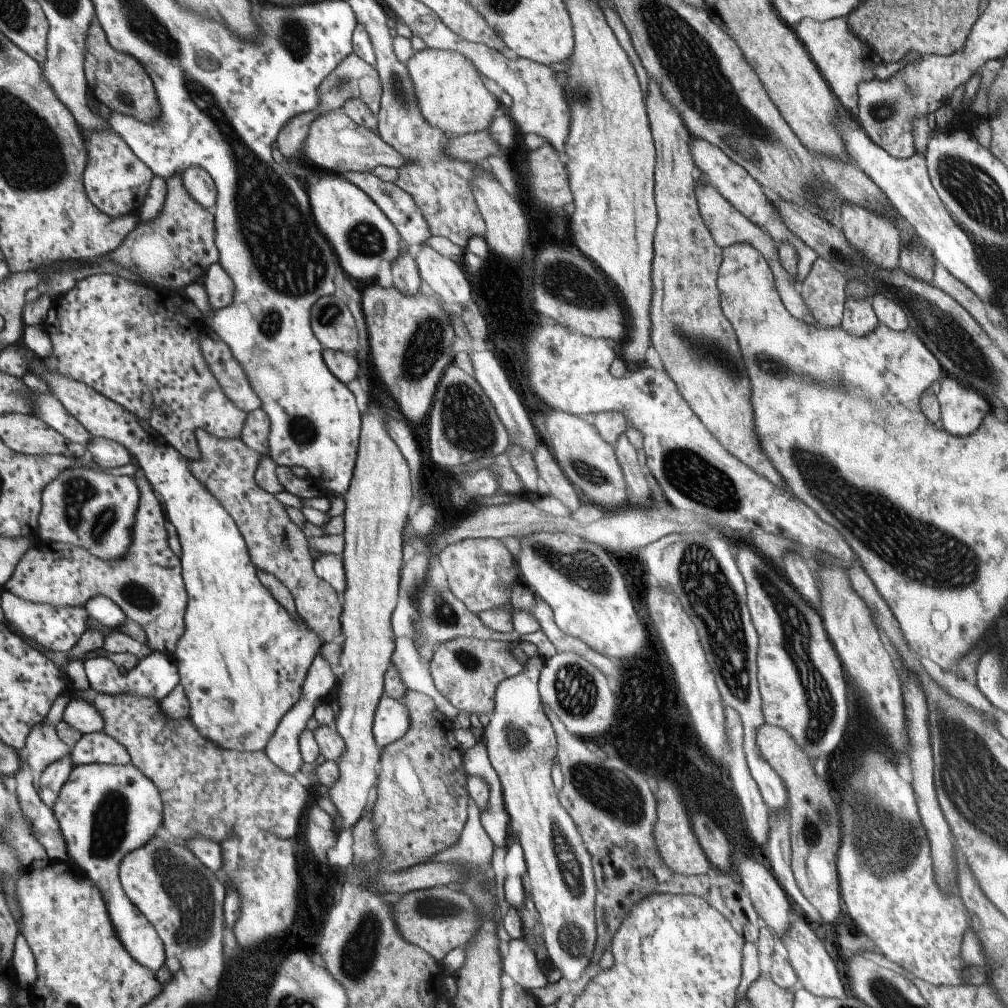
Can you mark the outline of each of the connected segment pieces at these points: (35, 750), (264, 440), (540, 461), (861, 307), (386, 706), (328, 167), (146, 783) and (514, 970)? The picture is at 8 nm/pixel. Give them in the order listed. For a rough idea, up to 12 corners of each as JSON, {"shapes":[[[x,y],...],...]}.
{"shapes":[[[36,724],[24,746],[26,761],[43,774],[71,755],[57,727]],[[265,409],[248,414],[241,440],[270,454],[271,419]],[[542,441],[531,453],[544,493],[570,511],[580,507],[573,485]],[[847,297],[840,327],[868,335],[878,320],[870,299]],[[383,695],[373,717],[377,746],[394,743],[409,726],[402,701]],[[339,109],[321,115],[304,154],[325,172],[374,172],[405,159]],[[132,762],[77,765],[54,813],[103,891],[122,945],[155,972],[166,946],[120,866],[164,826]],[[542,660],[497,685],[481,735],[537,914],[516,910],[505,974],[570,983],[596,942],[590,856],[550,775]]]}

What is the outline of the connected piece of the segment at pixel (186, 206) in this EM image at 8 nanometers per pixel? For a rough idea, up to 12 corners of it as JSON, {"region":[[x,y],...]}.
{"region":[[183,174],[110,261],[172,292],[220,262],[215,216]]}

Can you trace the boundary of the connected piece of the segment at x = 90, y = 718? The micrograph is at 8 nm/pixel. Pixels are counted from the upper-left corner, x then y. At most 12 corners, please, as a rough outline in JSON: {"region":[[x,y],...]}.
{"region":[[83,697],[71,699],[63,720],[82,734],[106,727],[101,711]]}

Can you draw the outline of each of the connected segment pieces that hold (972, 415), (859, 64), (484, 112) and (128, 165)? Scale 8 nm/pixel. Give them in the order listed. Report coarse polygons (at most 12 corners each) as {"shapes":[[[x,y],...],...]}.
{"shapes":[[[949,375],[939,380],[938,426],[974,433],[992,403]],[[845,17],[793,31],[837,102],[856,118],[857,85],[883,63]],[[465,56],[405,63],[421,116],[449,137],[487,129],[500,106]],[[115,130],[82,133],[84,186],[112,217],[139,212],[154,172]]]}

